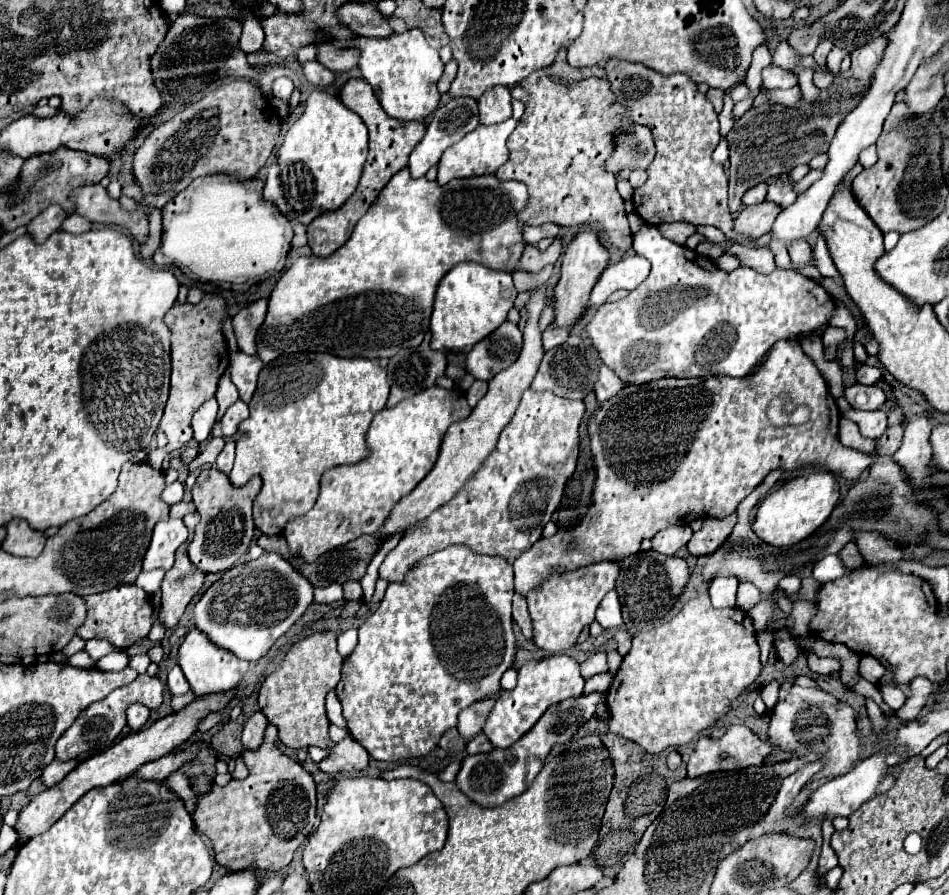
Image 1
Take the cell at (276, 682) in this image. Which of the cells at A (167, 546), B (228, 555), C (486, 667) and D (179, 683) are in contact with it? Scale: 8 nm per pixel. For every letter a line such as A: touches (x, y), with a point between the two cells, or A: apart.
A: apart
B: apart
C: touches (340, 674)
D: apart

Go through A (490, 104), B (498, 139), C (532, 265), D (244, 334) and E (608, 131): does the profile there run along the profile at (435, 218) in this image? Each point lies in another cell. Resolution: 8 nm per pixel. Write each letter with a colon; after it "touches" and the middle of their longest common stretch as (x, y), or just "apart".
A: apart
B: touches (463, 177)
C: touches (520, 260)
D: touches (260, 326)
E: touches (527, 190)

